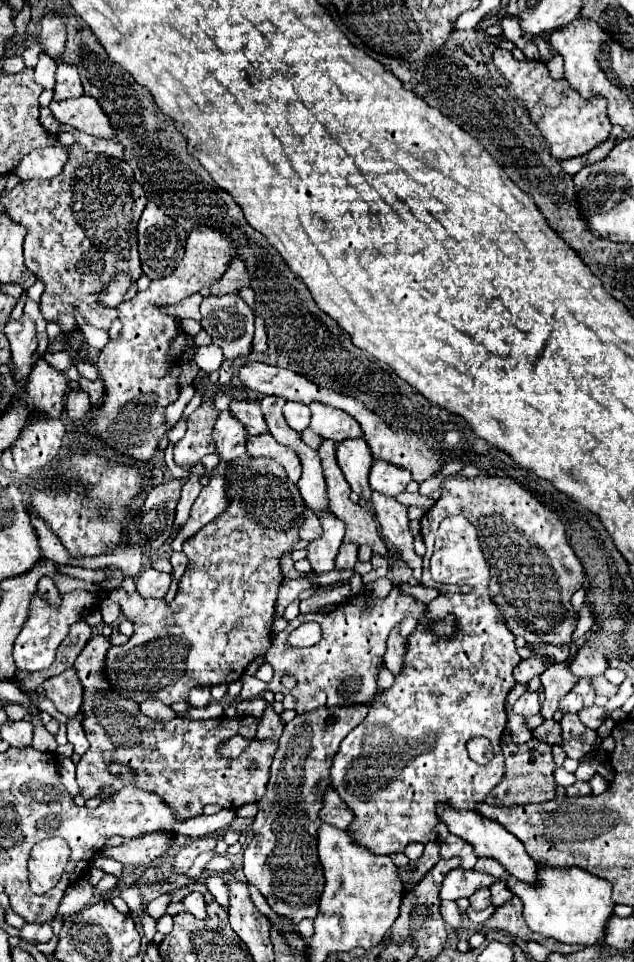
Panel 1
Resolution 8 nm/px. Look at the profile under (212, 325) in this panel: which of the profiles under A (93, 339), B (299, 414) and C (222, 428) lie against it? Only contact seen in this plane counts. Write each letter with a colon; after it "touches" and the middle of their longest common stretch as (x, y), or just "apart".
A: apart
B: apart
C: apart

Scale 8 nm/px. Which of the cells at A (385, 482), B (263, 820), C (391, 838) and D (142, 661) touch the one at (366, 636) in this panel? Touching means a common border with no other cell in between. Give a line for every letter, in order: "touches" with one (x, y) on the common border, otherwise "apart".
A: apart
B: touches (333, 706)
C: touches (425, 613)
D: touches (270, 644)

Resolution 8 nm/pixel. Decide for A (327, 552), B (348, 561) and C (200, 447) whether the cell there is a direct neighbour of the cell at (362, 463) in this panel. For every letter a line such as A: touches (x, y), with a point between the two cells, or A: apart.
A: apart
B: apart
C: apart

